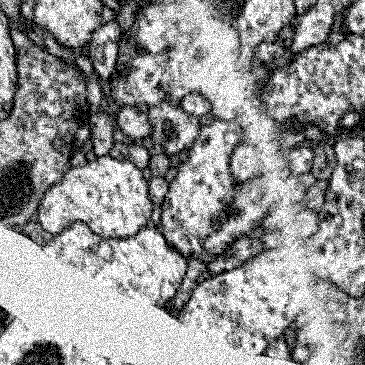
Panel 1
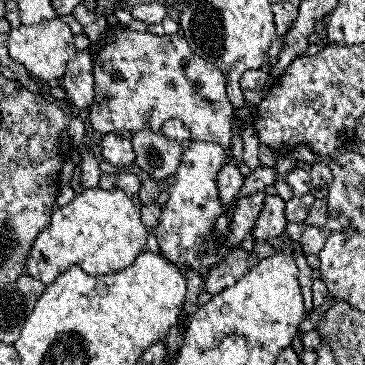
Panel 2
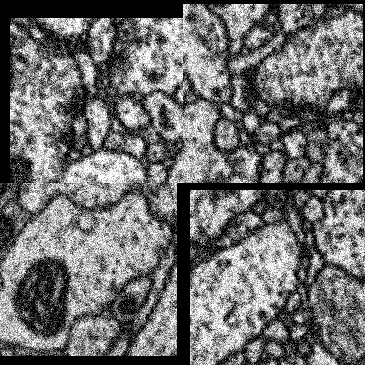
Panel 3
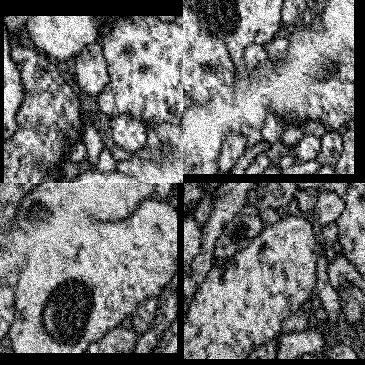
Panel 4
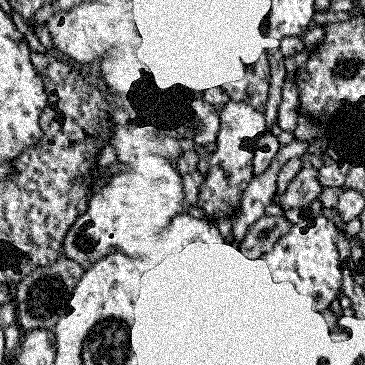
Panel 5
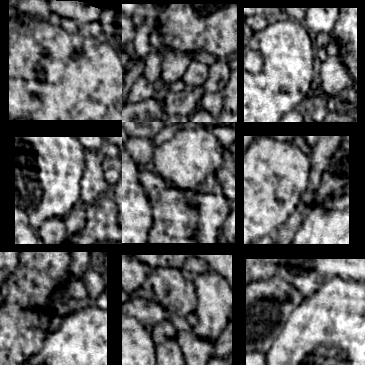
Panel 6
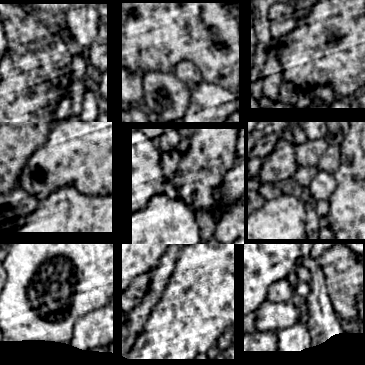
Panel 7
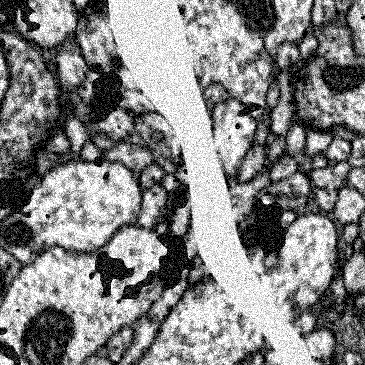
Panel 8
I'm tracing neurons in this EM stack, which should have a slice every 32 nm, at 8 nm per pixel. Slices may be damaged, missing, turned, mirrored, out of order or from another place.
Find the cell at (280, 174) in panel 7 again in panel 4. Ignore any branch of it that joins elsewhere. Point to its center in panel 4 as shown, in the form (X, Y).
(282, 189)

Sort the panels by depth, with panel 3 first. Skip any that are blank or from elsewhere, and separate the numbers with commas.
3, 1, 2, 7, 5, 4, 8, 6

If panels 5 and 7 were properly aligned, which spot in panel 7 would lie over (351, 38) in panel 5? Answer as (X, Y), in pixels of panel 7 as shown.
(340, 11)

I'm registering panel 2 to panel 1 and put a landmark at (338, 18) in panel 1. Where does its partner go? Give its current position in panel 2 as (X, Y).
(320, 27)

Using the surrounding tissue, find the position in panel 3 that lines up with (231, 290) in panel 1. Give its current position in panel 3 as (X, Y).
(228, 269)

